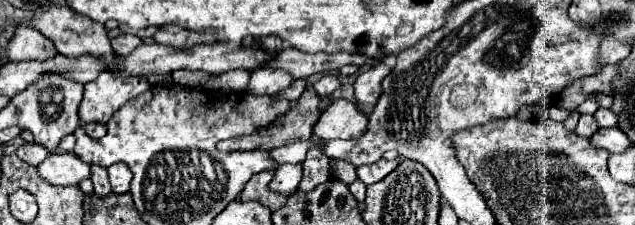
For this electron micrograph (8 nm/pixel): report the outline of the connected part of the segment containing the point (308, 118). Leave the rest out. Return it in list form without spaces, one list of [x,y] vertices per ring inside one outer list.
[[[308,88],[298,102],[280,118],[276,118],[272,124],[258,128],[254,134],[248,136],[238,136],[238,138],[228,138],[220,140],[216,146],[222,152],[232,152],[232,150],[274,150],[280,146],[286,146],[286,142],[296,142],[296,140],[308,140],[312,136],[312,124],[316,122],[316,116],[320,116],[318,110],[320,96]]]

